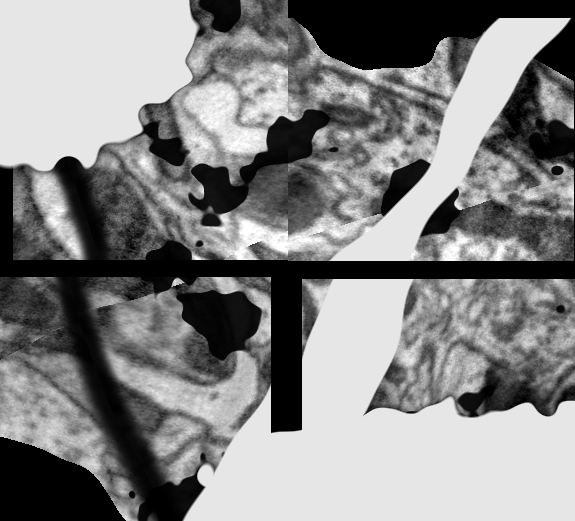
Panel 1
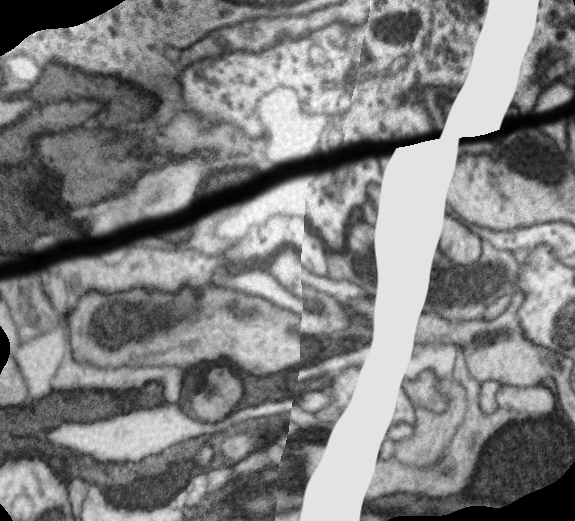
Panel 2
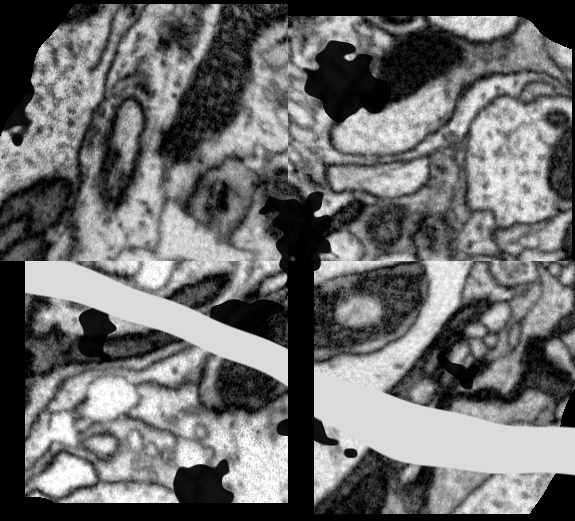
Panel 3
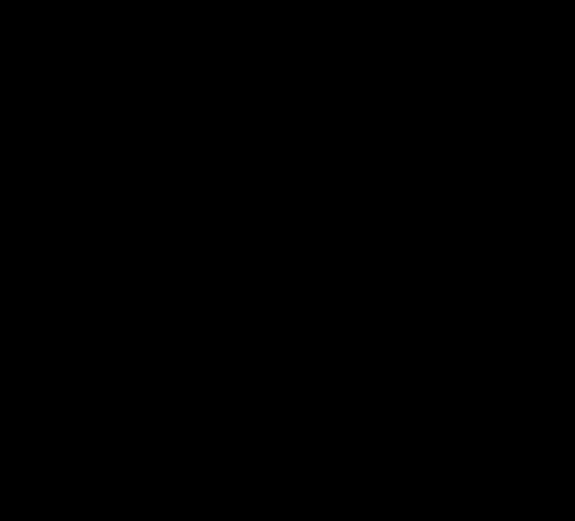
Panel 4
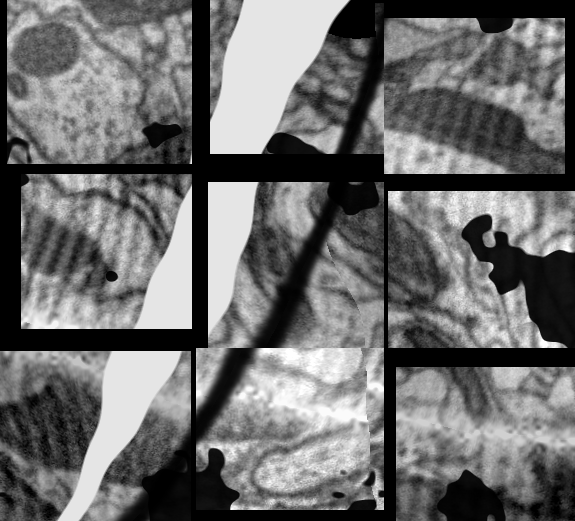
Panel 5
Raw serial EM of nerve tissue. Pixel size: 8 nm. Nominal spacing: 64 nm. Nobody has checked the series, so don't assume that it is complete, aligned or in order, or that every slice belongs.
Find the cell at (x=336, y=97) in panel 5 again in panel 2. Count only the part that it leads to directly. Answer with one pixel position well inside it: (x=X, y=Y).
(x=399, y=430)

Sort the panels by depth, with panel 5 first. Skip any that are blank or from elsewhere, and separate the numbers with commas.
5, 3, 1, 2

